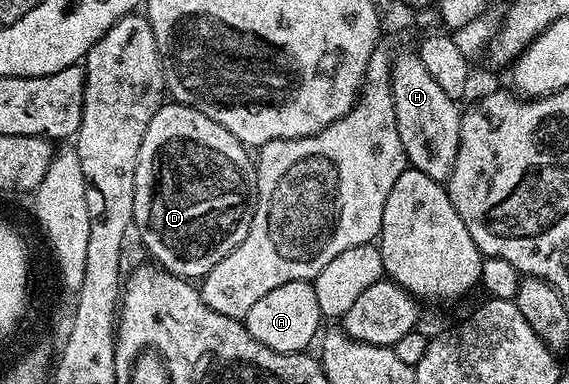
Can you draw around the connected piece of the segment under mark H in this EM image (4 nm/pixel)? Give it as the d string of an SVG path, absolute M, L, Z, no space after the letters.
M414 52L397 55L392 62L391 92L397 116L398 136L407 162L414 169L439 182L446 182L456 163L460 145L462 110L458 102L442 91Z

